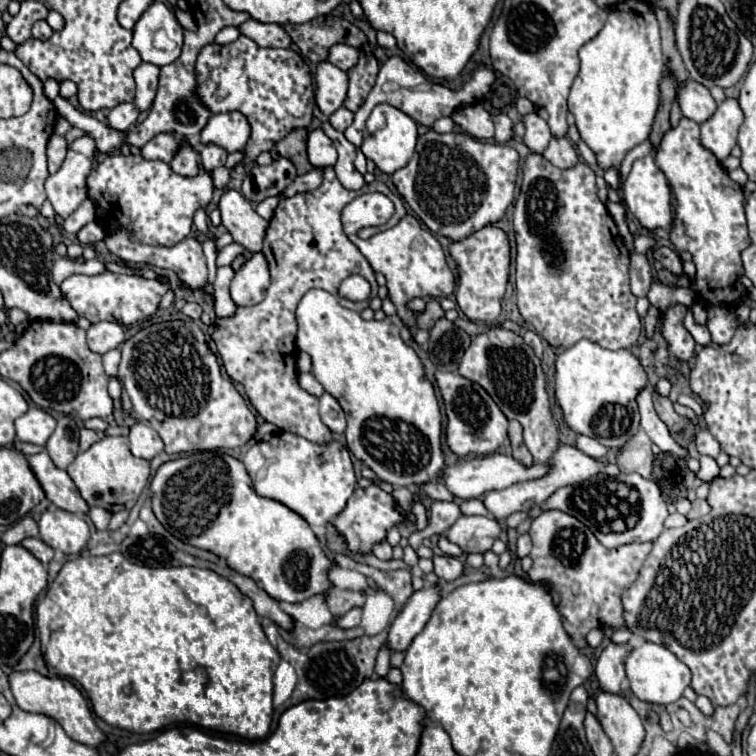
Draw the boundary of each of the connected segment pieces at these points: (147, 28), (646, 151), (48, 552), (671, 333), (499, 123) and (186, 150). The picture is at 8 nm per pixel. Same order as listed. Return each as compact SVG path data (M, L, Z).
M154 1L148 9L134 25L132 47L140 53L142 61L164 67L180 57L184 29L164 3Z
M646 139L644 143L640 143L640 145L636 145L628 155L626 155L626 159L622 161L622 169L620 169L620 179L624 181L624 177L630 173L630 167L632 167L632 163L636 161L636 159L640 159L640 157L646 157L646 155L650 155L652 153L652 141L650 139Z
M28 537L28 539L24 539L22 541L22 547L26 547L36 559L42 561L44 565L48 565L50 561L52 561L52 557L54 557L54 549L52 547L48 547L42 539L38 539L38 537Z
M672 305L670 309L666 309L662 313L662 327L660 333L668 343L670 353L678 359L678 361L690 361L694 355L694 339L688 333L688 329L684 327L684 315L688 313L686 305Z
M500 113L500 115L494 115L492 117L494 121L494 127L496 127L496 133L494 133L494 139L498 143L506 143L512 139L512 121L508 119L508 115Z
M182 147L182 151L178 151L178 155L172 159L170 167L174 173L184 175L184 177L196 177L200 167L198 167L200 155L192 149L192 147Z

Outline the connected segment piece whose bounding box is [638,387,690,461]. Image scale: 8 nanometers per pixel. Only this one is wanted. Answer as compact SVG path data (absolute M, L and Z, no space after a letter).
M650 387L642 389L640 395L638 395L638 409L640 409L640 415L642 415L642 429L646 431L646 435L650 437L650 441L654 445L660 447L662 453L666 455L672 455L672 457L678 457L678 459L688 459L690 453L686 447L678 445L668 427L664 425L664 421L658 417L658 413L654 411L654 405L652 405L652 393L650 393Z

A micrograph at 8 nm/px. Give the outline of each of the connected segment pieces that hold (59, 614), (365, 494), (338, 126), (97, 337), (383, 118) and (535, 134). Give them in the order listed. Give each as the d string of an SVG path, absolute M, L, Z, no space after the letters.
M112 553L106 557L72 559L60 569L54 583L46 589L44 599L36 603L36 627L40 631L40 643L42 643L40 651L46 665L56 675L78 681L88 693L94 713L108 725L114 725L132 733L150 733L150 731L168 727L170 723L192 723L204 729L238 735L246 741L258 741L270 733L272 711L274 711L272 709L272 687L274 687L272 679L274 679L274 671L278 667L280 655L268 643L250 597L242 595L240 589L232 581L228 581L226 577L220 577L218 573L210 569L198 569L198 567L150 569L150 567L130 563L122 553Z
M370 485L368 489L358 487L350 497L350 503L346 505L346 511L338 515L334 525L348 539L350 551L368 553L372 543L382 541L386 537L386 531L392 525L398 525L402 517L406 517L408 509L410 509L410 489L394 489L394 493L386 493L378 485Z
M340 107L336 113L330 115L330 123L336 131L346 131L346 127L352 123L352 111L348 111L346 107Z
M100 321L88 329L88 347L94 353L108 353L110 349L118 349L126 341L124 329L120 323Z
M380 103L374 107L374 111L370 113L370 117L366 121L364 141L362 141L360 149L368 159L372 159L376 163L376 167L380 171L394 173L410 161L410 155L414 153L414 147L416 147L416 137L418 137L418 127L412 117L408 117L406 113L402 113L400 109L396 109L388 103Z
M530 113L530 115L524 115L522 117L524 121L524 127L526 127L526 133L524 133L524 143L530 151L538 151L542 153L546 149L546 143L550 141L552 133L550 133L550 127L546 125L544 119L540 119L536 113Z

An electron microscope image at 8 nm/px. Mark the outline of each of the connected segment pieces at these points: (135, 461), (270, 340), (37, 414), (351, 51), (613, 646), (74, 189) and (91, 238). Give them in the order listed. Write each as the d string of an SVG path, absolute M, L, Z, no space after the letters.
M104 437L102 441L94 443L90 449L80 451L76 455L76 459L68 467L68 475L90 505L98 505L108 511L116 511L116 509L130 511L148 483L150 463L130 453L128 437Z
M324 167L322 173L322 185L318 189L294 195L294 199L282 199L274 211L274 217L270 219L262 253L268 257L272 283L266 291L264 301L260 301L258 305L236 307L236 313L230 317L216 317L212 333L228 377L242 383L258 415L282 431L296 433L316 443L326 443L326 439L332 439L332 431L322 423L318 415L318 397L304 391L298 383L296 307L310 289L324 289L332 295L338 295L340 283L354 273L370 281L370 299L378 295L378 283L372 267L342 231L340 215L352 199L374 191L384 193L396 207L396 213L390 217L388 227L394 227L402 219L402 215L406 215L402 197L394 195L384 183L374 181L358 191L348 191L338 181L334 167Z
M30 407L22 417L16 419L16 438L22 443L44 445L54 433L56 419L40 407Z
M336 43L330 47L328 51L328 61L336 67L340 67L342 71L348 71L350 67L356 65L358 61L358 49L350 47L350 45L344 45L344 43Z
M610 643L596 661L596 677L600 687L610 693L622 693L620 685L624 681L624 661L632 647L628 643Z
M80 137L68 147L62 167L46 179L46 195L56 215L66 219L86 199L86 175L94 161L92 137Z
M88 223L78 231L78 241L80 245L92 245L96 241L102 241L106 237L106 233L102 231L102 227L98 227L98 223Z

